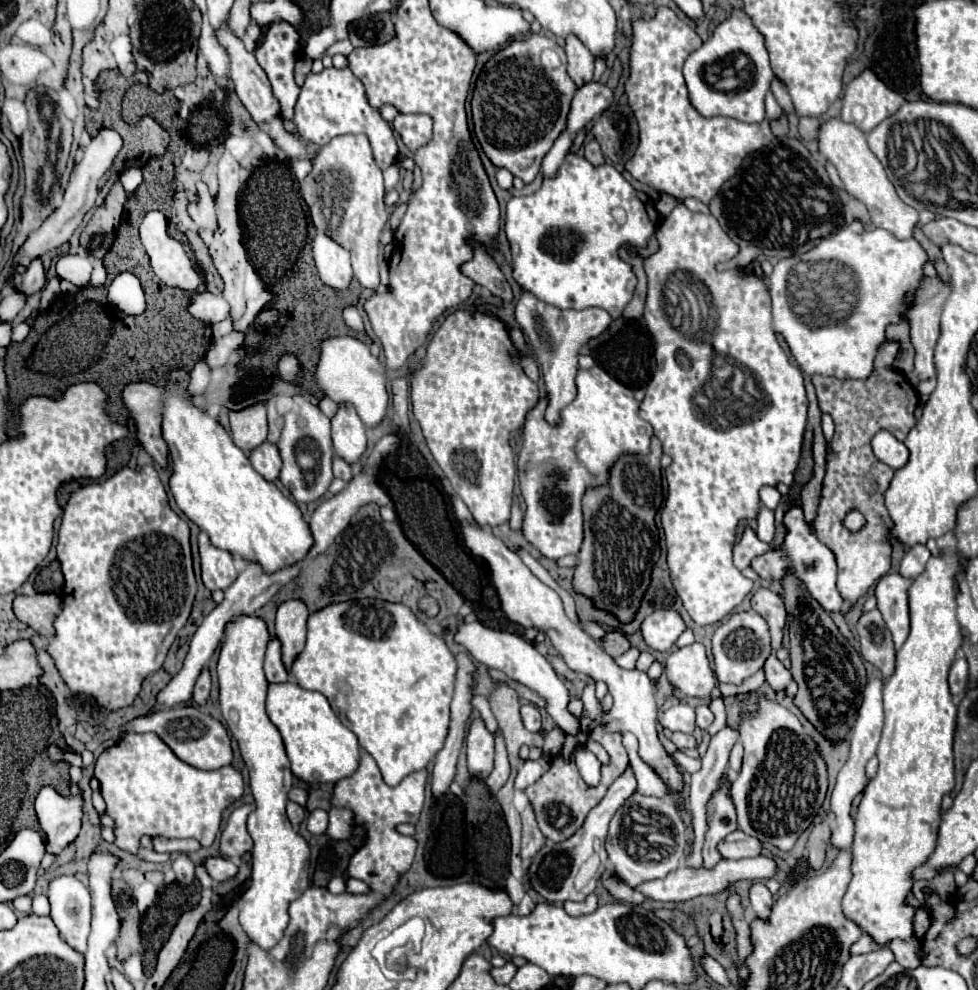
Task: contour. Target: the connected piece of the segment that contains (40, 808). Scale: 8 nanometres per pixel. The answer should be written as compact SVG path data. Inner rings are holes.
M44 787L36 797L36 813L40 827L48 837L48 851L60 853L72 843L82 827L82 791L70 797L62 797L52 787Z

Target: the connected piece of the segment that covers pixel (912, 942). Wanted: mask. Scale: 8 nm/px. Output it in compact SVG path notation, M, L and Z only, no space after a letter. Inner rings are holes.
M910 937L906 941L902 939L894 939L890 943L890 949L894 953L894 959L906 967L906 969L914 969L920 965L920 957L918 957L918 947L920 947L920 941L916 937Z

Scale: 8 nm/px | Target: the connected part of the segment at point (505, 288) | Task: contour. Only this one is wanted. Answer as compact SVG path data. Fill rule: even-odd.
M472 241L470 243L472 251L474 251L474 257L466 263L462 263L460 271L470 277L474 283L486 287L492 295L500 297L502 301L510 303L512 301L512 287L510 283L506 281L504 273L500 271L500 267L496 265L496 261L492 259L492 255L488 253L488 249L484 245L480 245L478 241Z

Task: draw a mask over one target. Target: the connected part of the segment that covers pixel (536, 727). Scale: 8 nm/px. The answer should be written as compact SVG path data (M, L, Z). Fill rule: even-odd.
M522 705L520 709L522 713L522 721L524 721L524 727L528 731L540 731L542 729L542 717L540 717L540 711L536 705Z

